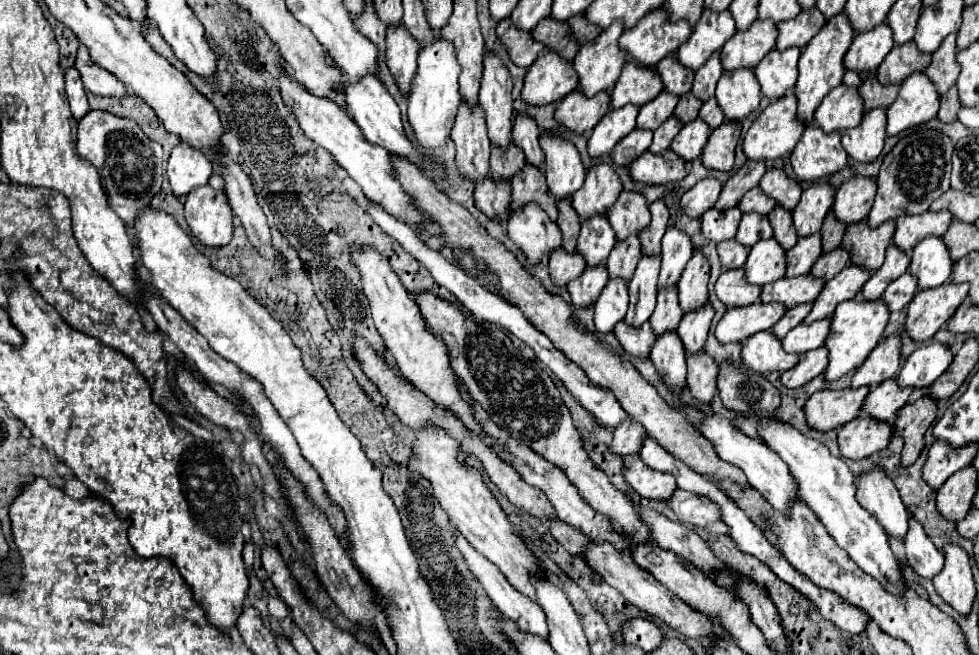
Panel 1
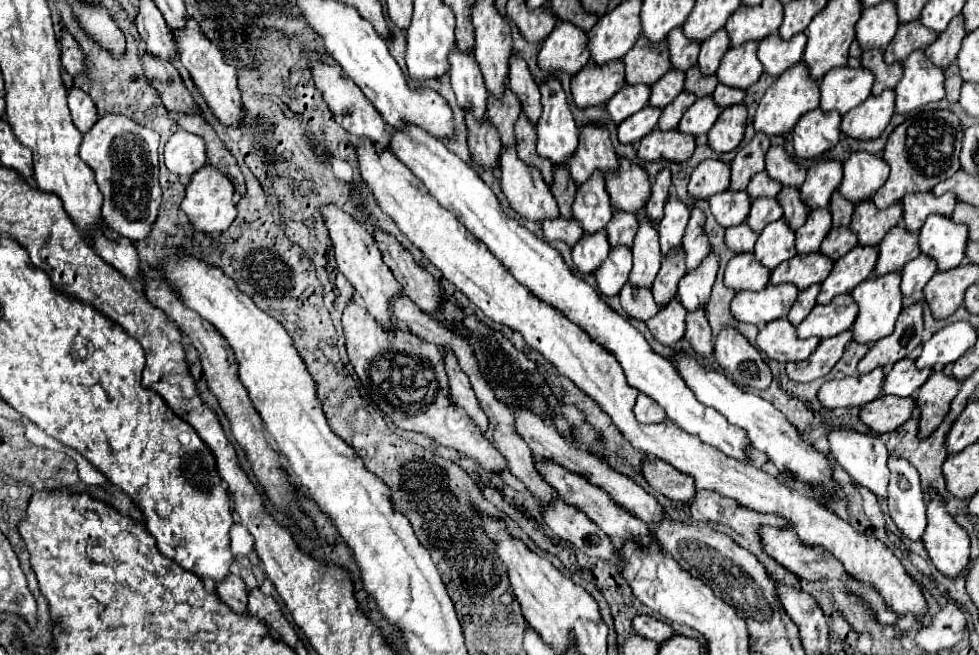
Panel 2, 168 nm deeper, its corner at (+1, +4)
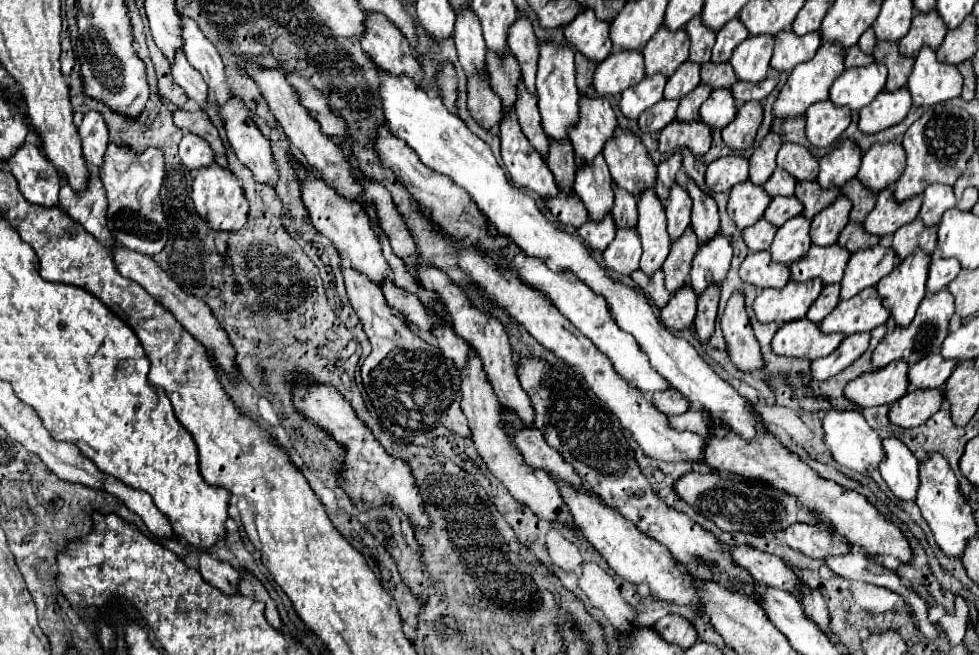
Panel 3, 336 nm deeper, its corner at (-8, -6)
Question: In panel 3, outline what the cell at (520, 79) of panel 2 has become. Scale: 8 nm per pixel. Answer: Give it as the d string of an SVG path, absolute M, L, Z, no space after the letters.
M518 16L516 24L512 24L512 32L508 36L510 52L516 56L522 68L522 80L530 94L536 94L536 68L538 68L538 40L534 36L532 24L528 18Z

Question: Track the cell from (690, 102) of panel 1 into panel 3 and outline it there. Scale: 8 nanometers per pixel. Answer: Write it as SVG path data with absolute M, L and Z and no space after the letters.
M712 62L702 64L700 78L702 78L702 84L710 86L712 90L730 88L736 82L736 76L734 76L732 66L728 62L724 62L724 64L712 64Z

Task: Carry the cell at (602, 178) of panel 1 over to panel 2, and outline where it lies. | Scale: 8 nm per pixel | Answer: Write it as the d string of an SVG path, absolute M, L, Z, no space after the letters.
M587 122L585 126L581 126L579 150L575 150L567 166L577 184L583 184L593 174L595 168L603 170L603 174L615 170L617 154L613 150L607 128L599 126L597 122Z

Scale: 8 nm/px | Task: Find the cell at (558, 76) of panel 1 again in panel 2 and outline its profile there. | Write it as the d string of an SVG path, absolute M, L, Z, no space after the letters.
M559 22L539 50L539 66L547 72L577 74L587 62L587 34L569 22Z

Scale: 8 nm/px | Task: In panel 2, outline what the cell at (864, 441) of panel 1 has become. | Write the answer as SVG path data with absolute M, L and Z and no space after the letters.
M879 396L861 408L861 422L873 432L891 432L911 418L915 408L915 398L899 396Z

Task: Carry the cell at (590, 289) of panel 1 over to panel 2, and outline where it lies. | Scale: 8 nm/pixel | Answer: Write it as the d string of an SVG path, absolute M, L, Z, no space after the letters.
M599 230L599 234L583 234L583 238L573 246L573 262L581 272L595 272L607 258L609 248L605 230Z

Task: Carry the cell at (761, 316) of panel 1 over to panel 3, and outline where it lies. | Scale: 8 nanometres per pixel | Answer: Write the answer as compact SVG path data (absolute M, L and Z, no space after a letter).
M788 280L788 284L782 290L774 290L774 288L762 290L756 296L752 308L758 322L762 324L774 322L780 326L804 318L810 304L818 298L820 290L822 290L820 280L808 280L800 284Z

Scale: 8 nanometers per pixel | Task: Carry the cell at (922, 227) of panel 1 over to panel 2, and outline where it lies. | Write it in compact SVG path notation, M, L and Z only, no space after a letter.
M927 192L927 194L907 194L907 198L903 198L901 202L903 202L905 228L911 232L919 232L929 214L937 212L943 216L951 216L957 198L955 192L947 192L943 196L935 196L933 192Z

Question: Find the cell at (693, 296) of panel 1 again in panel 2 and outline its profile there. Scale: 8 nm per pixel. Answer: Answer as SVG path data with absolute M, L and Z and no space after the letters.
M693 206L691 208L691 218L687 222L687 230L683 236L683 250L687 254L685 262L687 262L687 270L693 270L701 264L701 260L709 254L711 244L707 240L707 234L703 230L705 226L705 214L701 208Z

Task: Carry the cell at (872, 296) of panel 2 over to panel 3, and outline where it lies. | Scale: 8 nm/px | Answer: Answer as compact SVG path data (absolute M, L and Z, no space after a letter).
M914 252L908 260L904 260L904 264L898 264L888 276L884 276L884 280L880 280L876 284L876 290L882 298L882 304L890 310L890 320L898 326L898 328L908 328L916 308L920 304L920 300L926 294L926 278L928 278L928 264L930 264L930 256L924 256L924 252Z

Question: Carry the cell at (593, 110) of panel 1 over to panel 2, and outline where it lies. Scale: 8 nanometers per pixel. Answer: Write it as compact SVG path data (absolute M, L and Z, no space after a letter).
M623 60L607 62L607 66L595 66L589 62L571 80L571 94L579 108L605 104L625 82Z

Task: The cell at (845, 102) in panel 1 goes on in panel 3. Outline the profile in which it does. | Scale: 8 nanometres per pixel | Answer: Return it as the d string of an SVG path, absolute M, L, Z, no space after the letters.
M870 64L862 68L846 68L830 88L830 100L836 106L846 106L852 112L860 112L870 104L886 84L886 68L882 64Z

